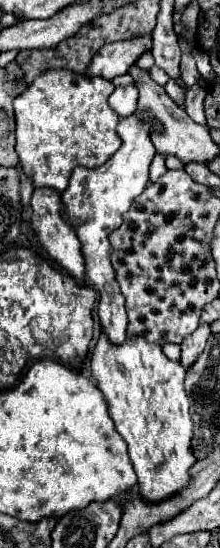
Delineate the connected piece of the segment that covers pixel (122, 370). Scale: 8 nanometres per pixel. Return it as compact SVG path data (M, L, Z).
M101 333L91 355L91 371L109 403L109 413L119 435L129 445L139 491L145 493L149 501L177 493L177 489L189 481L189 469L195 463L191 453L193 421L183 389L185 367L181 361L171 361L159 343L149 343L141 335L115 345Z

